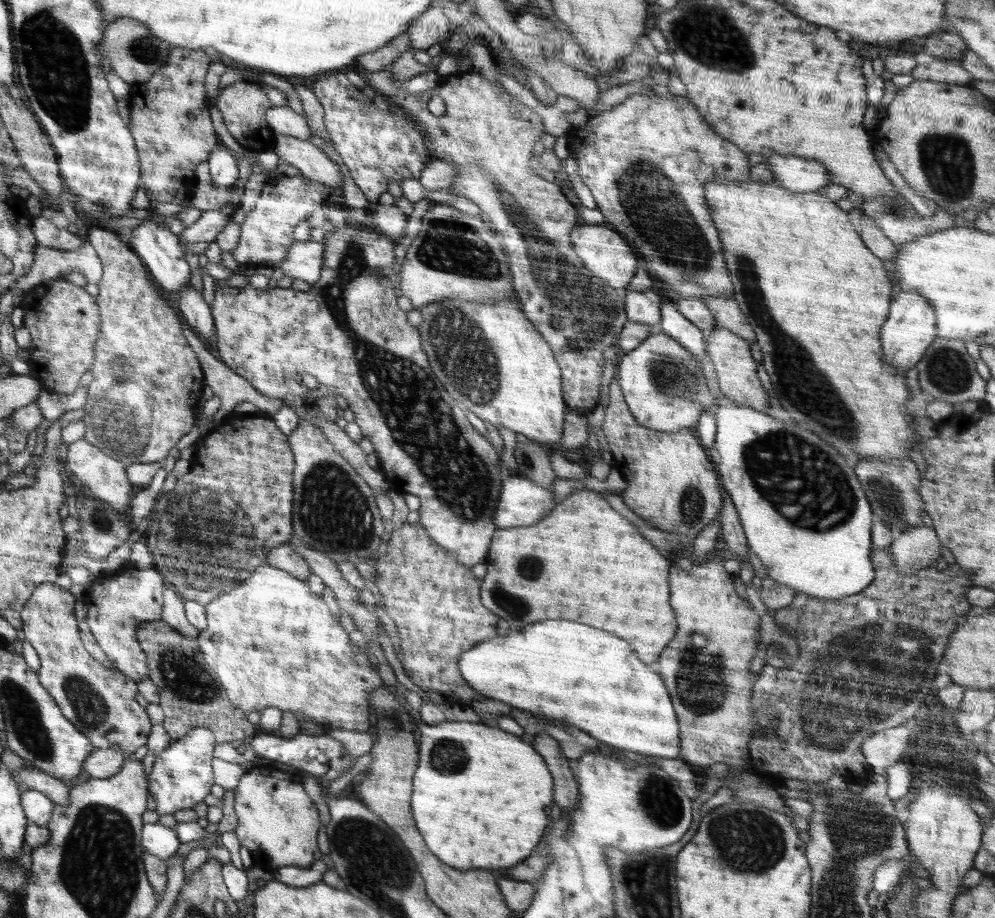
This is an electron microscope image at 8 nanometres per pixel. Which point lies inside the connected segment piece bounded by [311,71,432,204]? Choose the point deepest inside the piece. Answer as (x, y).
(376, 146)

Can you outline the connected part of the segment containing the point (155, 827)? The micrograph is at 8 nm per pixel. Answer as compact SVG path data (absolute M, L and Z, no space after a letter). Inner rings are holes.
M155 818L145 824L141 832L141 847L145 853L167 861L181 845L176 831L159 823Z

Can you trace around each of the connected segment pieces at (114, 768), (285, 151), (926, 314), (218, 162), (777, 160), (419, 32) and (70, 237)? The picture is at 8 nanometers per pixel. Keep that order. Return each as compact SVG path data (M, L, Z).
M117 746L94 749L82 763L82 772L91 778L110 778L122 768L128 758L131 757L124 754Z
M275 134L276 155L284 163L298 169L308 180L321 186L342 188L342 172L332 158L328 158L320 148L310 141L289 135Z
M914 292L898 294L894 298L894 304L890 304L890 316L880 330L880 340L884 346L884 360L888 360L892 366L907 372L909 368L915 366L934 342L936 324L934 307L920 294L914 294Z
M223 144L217 145L211 152L207 164L210 180L216 188L228 188L238 181L239 172L236 160L234 153Z
M772 154L765 162L774 179L792 192L820 191L829 183L830 171L820 161Z
M435 4L410 22L407 33L412 50L426 50L434 44L446 42L452 31L443 8Z
M41 215L34 217L32 230L34 230L34 236L36 236L38 244L50 249L78 250L85 242L79 236L68 232L67 229L58 229L54 223Z

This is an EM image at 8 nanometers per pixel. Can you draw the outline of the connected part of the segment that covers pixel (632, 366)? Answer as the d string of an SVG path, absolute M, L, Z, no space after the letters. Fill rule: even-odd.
M659 329L621 358L618 364L617 381L634 418L650 430L658 430L668 434L678 432L683 428L696 428L700 415L705 410L712 411L714 415L715 404L719 400L712 395L708 388L706 376L703 374L698 359L683 344L678 343L675 338L668 336L666 333L660 332Z

